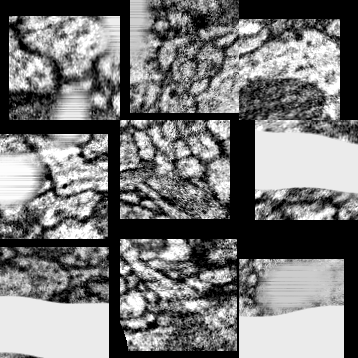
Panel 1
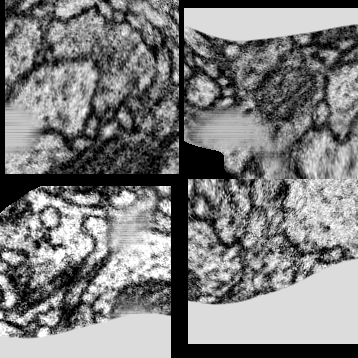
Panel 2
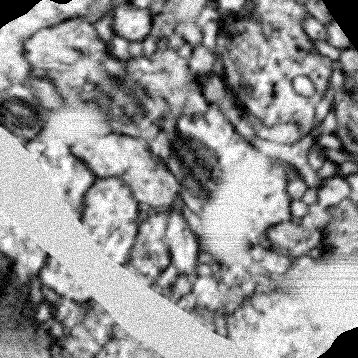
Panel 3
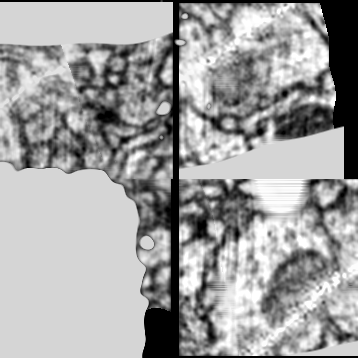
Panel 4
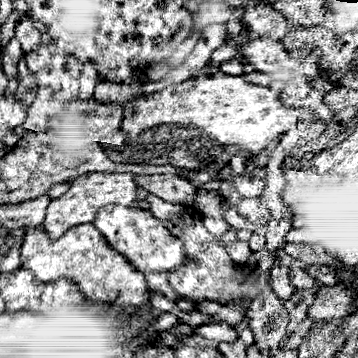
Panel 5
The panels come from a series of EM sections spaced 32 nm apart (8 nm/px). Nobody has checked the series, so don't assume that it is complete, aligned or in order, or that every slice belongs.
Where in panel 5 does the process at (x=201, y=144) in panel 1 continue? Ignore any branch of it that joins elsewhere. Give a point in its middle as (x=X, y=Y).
(x=327, y=276)

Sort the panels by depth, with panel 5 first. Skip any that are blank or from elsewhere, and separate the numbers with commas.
5, 4, 3, 2, 1

